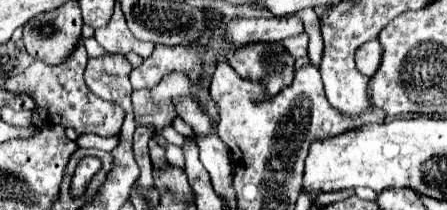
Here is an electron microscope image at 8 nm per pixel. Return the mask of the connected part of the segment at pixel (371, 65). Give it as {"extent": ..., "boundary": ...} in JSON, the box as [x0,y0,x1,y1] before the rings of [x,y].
{"extent":[356,39,382,77],"boundary":[[[378,39],[364,43],[358,51],[356,51],[356,67],[360,73],[364,73],[366,77],[372,77],[372,73],[378,69],[380,65],[380,55],[382,55],[382,47],[378,43]]]}

